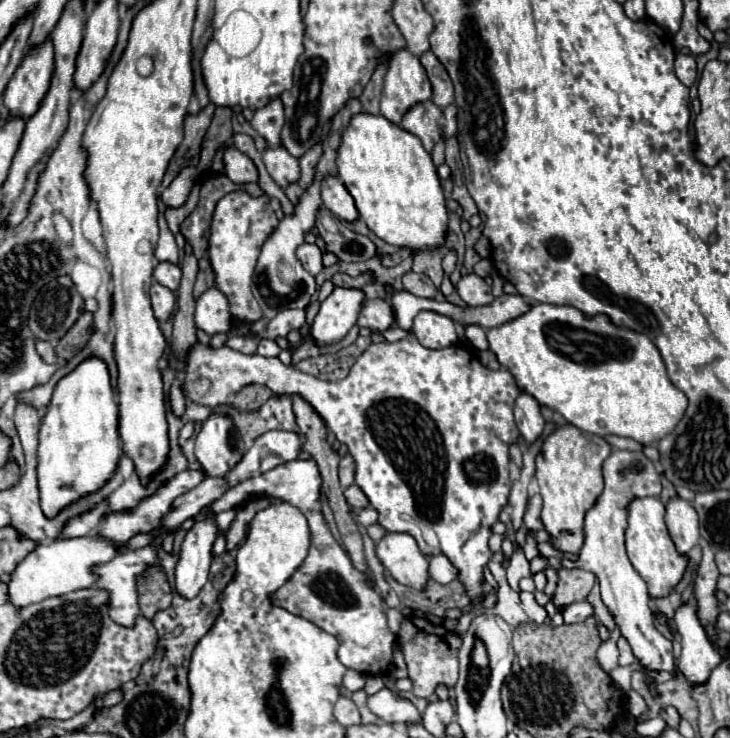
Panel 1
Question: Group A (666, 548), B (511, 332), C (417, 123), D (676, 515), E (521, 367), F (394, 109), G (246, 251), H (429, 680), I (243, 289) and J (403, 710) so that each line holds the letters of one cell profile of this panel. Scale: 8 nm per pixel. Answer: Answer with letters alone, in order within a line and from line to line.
A
B E
C
D
F
G I
H
J

